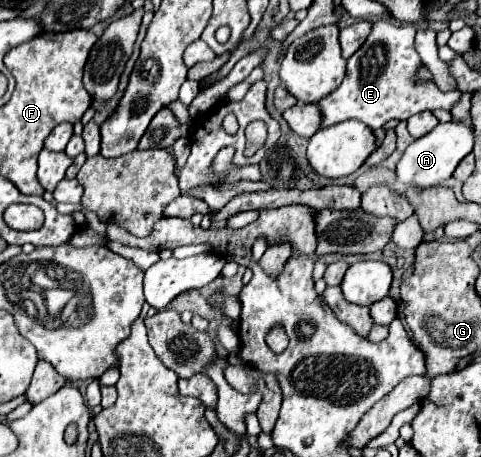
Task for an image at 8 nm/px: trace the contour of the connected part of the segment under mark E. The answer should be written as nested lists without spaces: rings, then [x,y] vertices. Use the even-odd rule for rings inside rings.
[[[379,19],[373,25],[369,37],[361,45],[357,53],[347,59],[347,75],[343,83],[333,89],[325,99],[319,101],[323,111],[323,125],[329,127],[341,123],[345,119],[359,119],[367,127],[381,129],[387,121],[407,121],[411,115],[433,109],[451,109],[455,101],[459,101],[459,91],[439,91],[433,83],[415,83],[415,71],[421,65],[421,59],[415,51],[415,33],[413,25],[395,25],[387,19]],[[387,55],[391,65],[371,65],[379,63],[379,57]]]

